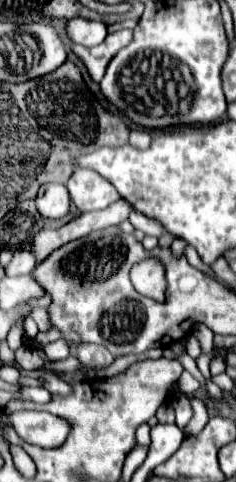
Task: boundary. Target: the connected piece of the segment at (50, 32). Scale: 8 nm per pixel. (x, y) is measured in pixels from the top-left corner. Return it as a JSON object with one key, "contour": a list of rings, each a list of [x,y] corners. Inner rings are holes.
{"contour":[[[33,22],[27,24],[28,34],[35,34],[41,50],[43,50],[43,58],[39,62],[39,66],[33,70],[33,74],[25,74],[25,76],[43,76],[53,72],[55,68],[59,68],[65,60],[67,60],[67,46],[63,40],[63,34],[59,34],[59,30],[49,24],[49,22]]]}

